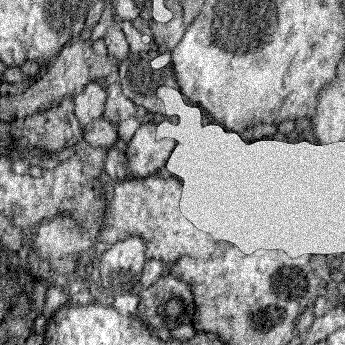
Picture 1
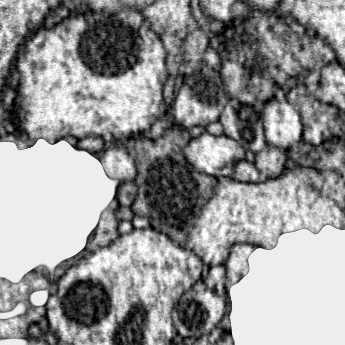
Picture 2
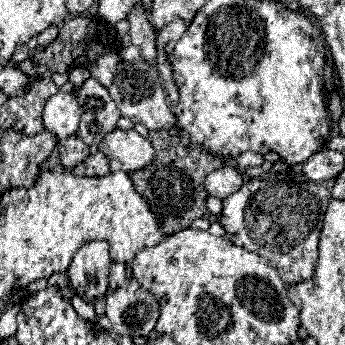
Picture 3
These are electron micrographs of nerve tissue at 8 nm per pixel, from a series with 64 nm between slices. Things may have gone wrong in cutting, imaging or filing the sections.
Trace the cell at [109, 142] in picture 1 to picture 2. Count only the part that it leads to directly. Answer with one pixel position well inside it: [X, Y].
[272, 163]

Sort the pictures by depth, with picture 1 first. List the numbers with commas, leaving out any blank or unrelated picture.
1, 3, 2

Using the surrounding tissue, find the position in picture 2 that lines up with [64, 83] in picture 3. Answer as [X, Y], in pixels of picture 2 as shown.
[279, 87]

